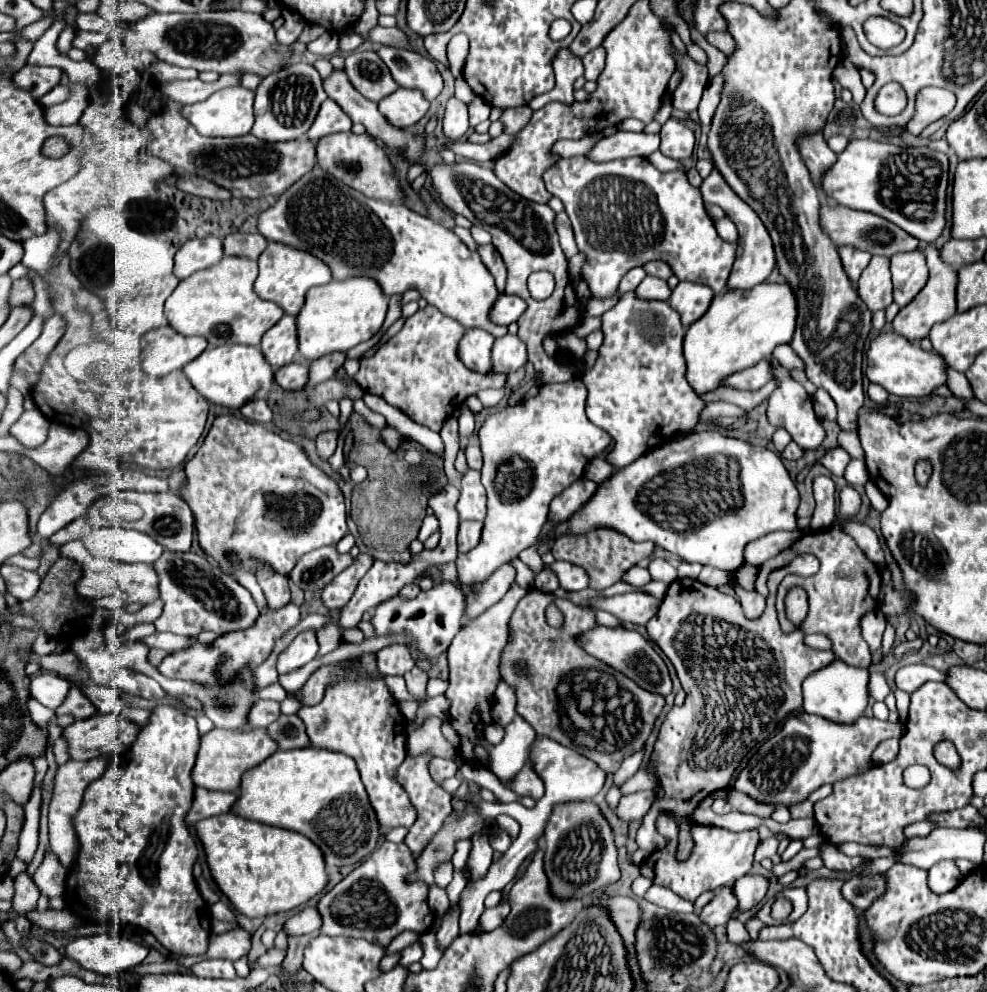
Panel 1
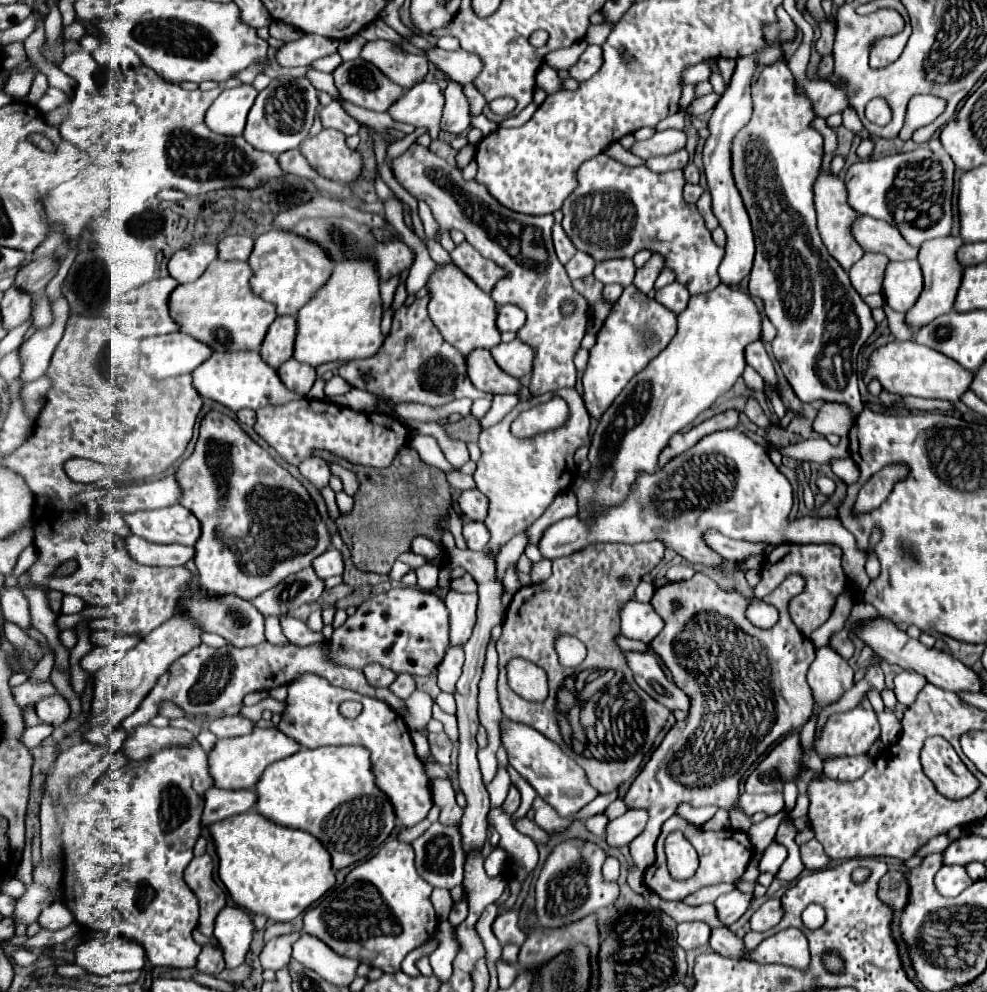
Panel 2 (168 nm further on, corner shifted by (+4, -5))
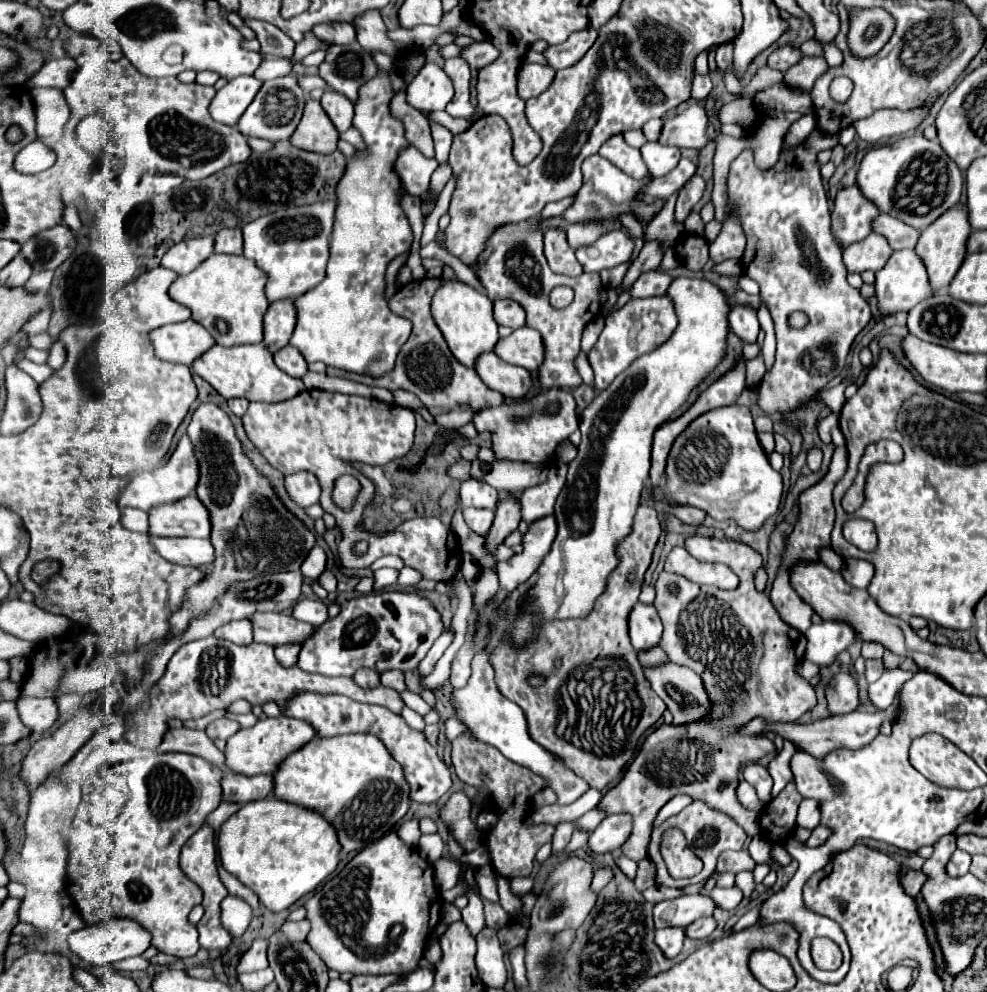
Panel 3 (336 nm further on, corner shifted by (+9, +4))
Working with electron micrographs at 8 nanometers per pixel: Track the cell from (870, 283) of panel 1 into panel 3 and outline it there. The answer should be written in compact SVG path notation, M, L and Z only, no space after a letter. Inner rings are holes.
M870 233L860 243L852 243L852 247L844 249L844 263L848 271L856 273L862 273L866 269L880 271L890 255L892 247L888 245L888 241L878 233Z

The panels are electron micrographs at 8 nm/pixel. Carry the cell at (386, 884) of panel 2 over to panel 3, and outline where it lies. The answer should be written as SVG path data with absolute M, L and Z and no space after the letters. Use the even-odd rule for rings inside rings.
M392 831L362 849L338 875L328 879L304 907L312 923L306 943L326 967L352 975L388 975L354 971L392 971L394 975L404 975L418 969L428 935L440 921L442 897L434 883L432 865L424 861L416 849L406 847ZM348 919L354 923L354 941L350 941L350 929L346 929Z

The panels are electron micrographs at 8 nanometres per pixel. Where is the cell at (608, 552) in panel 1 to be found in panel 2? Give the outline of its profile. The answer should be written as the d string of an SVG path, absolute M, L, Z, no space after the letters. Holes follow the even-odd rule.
M641 542L641 544L589 544L579 552L573 552L565 558L553 560L553 576L541 584L529 584L517 590L513 596L507 616L503 622L501 638L497 640L497 652L499 652L499 702L503 708L503 716L509 720L517 720L521 724L527 724L535 730L539 730L543 736L553 740L561 746L561 750L573 758L581 768L587 772L587 778L591 786L599 794L607 794L615 788L619 788L627 778L631 778L637 768L641 766L643 758L649 754L657 734L667 722L669 710L663 704L657 704L647 692L643 692L635 680L633 672L625 666L619 646L613 642L615 634L619 634L619 612L623 604L633 596L639 580L651 572L661 560L663 560L663 544L653 542ZM557 632L567 632L575 638L579 638L587 646L587 658L581 662L581 666L565 668L557 662L557 654L553 650L553 638ZM521 656L537 666L541 666L549 676L549 696L543 702L529 702L521 696L513 694L507 686L507 676L503 664L507 664L511 658Z

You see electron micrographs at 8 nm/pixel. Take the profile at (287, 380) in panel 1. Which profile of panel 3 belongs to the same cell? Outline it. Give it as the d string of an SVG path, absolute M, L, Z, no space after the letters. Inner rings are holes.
M286 345L284 349L280 349L274 355L274 361L282 371L286 371L292 377L302 377L308 371L308 365L306 365L302 353L292 345Z

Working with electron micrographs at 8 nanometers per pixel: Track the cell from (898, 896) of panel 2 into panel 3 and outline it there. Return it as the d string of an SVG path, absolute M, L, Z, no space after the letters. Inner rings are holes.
M902 867L902 877L900 877L900 881L902 881L902 887L906 889L908 895L914 895L914 897L916 897L916 893L920 893L922 885L926 883L926 879L928 879L928 877L926 877L922 871L914 871L914 869Z

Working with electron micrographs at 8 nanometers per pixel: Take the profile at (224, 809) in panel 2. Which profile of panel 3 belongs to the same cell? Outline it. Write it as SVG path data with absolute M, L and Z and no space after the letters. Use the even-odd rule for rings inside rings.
M230 771L222 777L222 801L248 803L256 799L266 799L272 793L272 787L274 787L272 775L246 777Z

